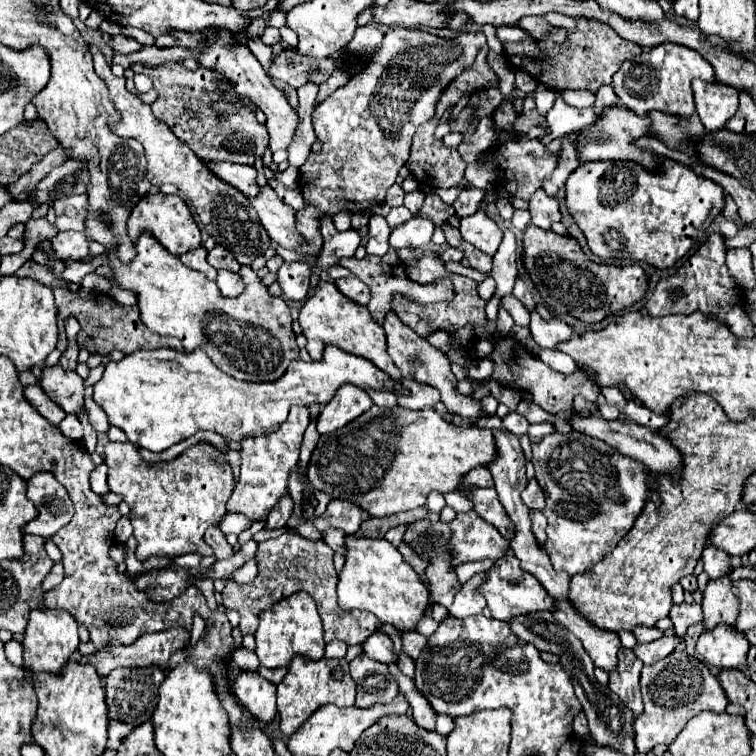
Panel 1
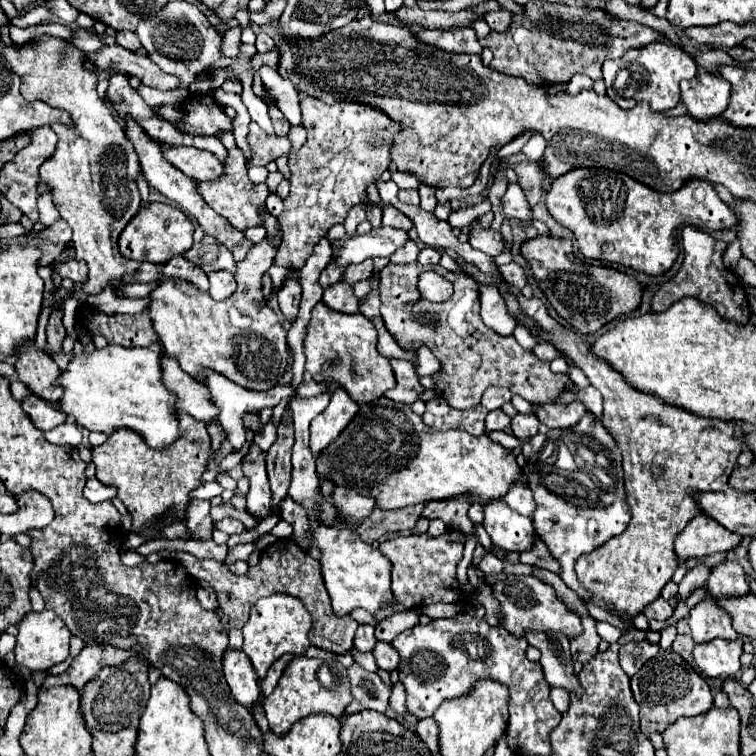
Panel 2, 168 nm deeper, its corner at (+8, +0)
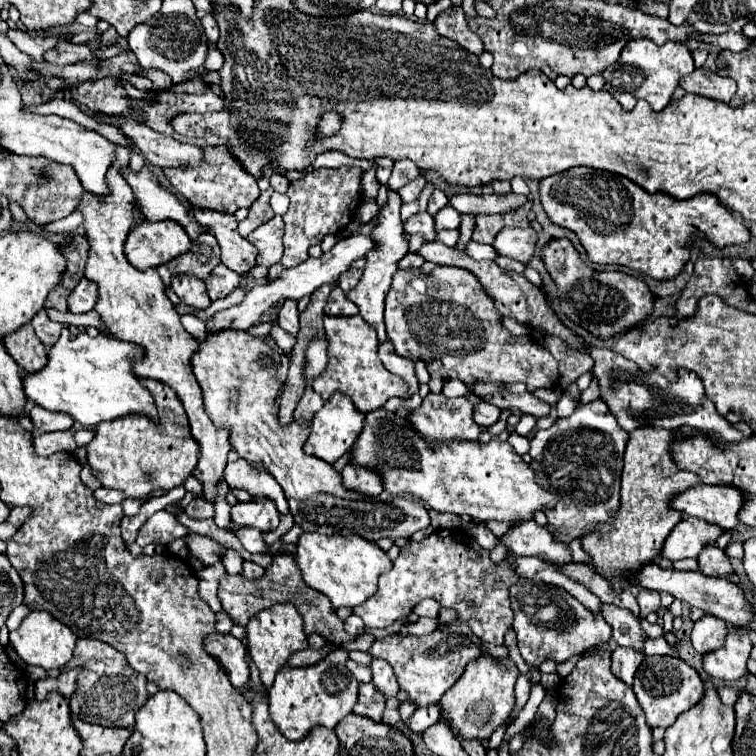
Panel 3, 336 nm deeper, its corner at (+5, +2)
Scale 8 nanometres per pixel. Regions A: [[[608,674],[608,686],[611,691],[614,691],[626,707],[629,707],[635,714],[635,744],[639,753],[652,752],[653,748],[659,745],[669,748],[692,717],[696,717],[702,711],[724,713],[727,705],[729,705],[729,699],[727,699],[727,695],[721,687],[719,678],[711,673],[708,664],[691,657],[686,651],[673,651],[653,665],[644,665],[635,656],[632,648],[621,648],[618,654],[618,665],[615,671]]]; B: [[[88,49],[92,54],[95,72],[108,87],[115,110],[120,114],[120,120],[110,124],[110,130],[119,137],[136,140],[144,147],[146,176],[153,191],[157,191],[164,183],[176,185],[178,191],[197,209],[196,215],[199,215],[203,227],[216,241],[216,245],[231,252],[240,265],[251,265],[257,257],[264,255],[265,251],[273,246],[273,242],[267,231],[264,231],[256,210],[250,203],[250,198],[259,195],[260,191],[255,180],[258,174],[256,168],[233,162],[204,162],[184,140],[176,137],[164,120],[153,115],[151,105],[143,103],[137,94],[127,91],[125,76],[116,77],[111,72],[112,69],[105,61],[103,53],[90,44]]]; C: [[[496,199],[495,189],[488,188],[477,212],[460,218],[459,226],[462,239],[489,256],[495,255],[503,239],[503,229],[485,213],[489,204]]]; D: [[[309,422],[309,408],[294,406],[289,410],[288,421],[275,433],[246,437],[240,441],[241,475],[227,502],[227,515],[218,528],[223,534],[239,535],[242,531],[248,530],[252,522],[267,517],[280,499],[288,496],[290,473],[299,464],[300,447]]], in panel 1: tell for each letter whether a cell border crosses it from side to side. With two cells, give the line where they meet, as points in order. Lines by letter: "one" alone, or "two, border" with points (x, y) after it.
A: two, border (644, 665), (639, 673), (639, 689), (643, 709), (637, 717)
B: two, border (206, 162), (217, 175), (241, 190), (249, 198)
C: one
D: two, border (228, 512), (241, 512), (252, 521)

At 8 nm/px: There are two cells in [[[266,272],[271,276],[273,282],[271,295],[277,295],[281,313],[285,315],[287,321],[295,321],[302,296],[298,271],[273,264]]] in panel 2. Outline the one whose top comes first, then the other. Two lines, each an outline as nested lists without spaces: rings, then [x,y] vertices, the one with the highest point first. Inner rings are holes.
[[[273,264],[273,266],[266,271],[271,277],[273,290],[271,295],[276,295],[285,286],[286,281],[300,282],[300,276],[298,271],[294,269],[280,267]]]
[[[286,281],[285,286],[276,295],[279,307],[281,307],[281,313],[285,315],[285,319],[287,321],[295,321],[302,296],[300,282]]]

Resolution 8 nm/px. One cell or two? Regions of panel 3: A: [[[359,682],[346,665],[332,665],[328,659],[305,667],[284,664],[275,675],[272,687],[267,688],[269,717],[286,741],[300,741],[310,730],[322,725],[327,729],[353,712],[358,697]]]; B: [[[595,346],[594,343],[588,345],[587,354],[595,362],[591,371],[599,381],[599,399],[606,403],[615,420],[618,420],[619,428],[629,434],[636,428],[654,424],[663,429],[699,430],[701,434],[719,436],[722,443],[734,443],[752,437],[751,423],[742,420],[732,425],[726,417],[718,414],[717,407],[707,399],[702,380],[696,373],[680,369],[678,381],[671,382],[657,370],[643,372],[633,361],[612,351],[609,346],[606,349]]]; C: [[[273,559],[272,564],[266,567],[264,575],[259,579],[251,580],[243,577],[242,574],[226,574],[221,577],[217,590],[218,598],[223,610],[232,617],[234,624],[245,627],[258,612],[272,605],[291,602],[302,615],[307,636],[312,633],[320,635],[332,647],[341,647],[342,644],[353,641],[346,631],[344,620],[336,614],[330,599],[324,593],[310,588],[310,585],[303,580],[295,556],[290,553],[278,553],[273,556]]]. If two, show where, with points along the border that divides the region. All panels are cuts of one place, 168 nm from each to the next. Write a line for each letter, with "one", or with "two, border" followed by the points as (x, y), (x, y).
A: one
B: one
C: one

